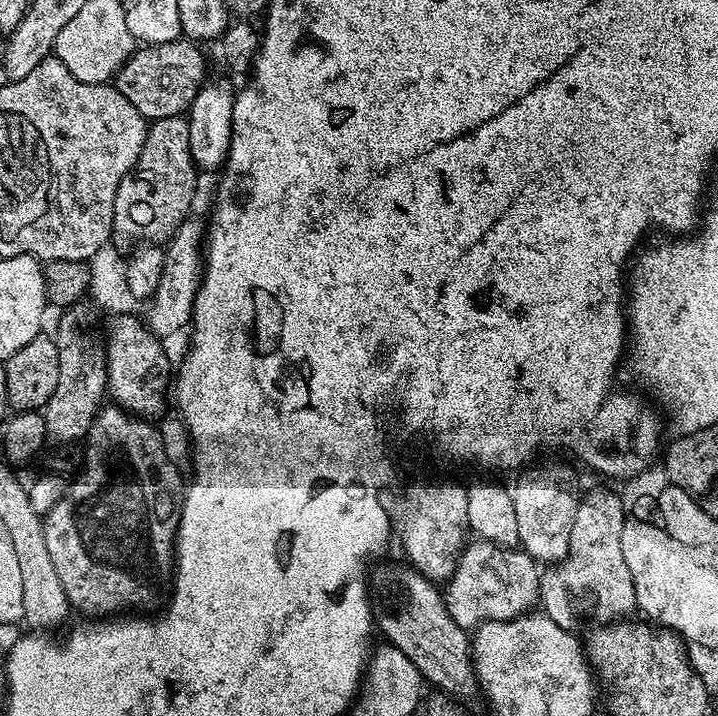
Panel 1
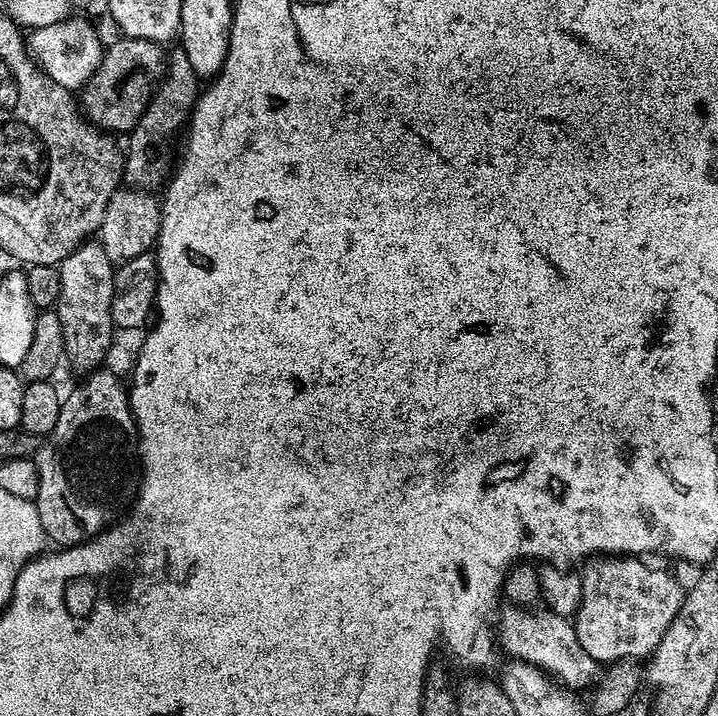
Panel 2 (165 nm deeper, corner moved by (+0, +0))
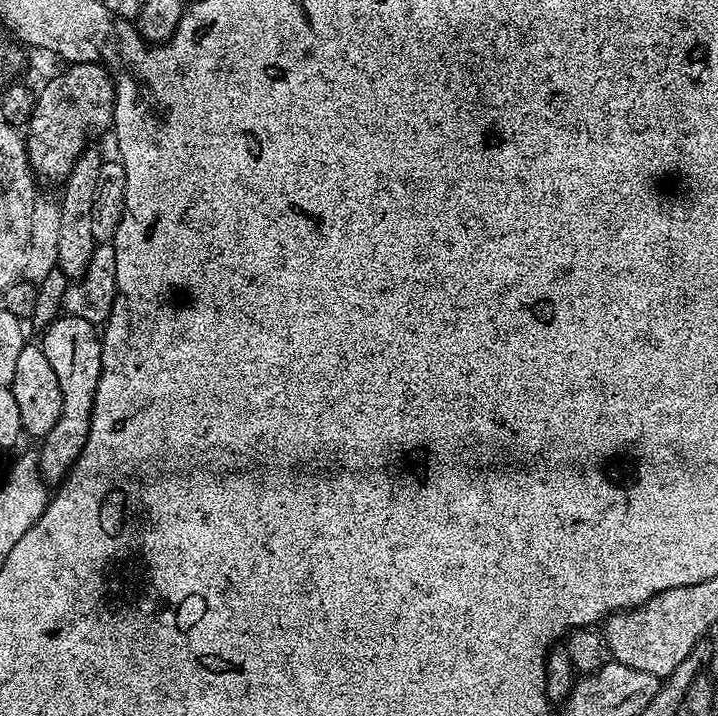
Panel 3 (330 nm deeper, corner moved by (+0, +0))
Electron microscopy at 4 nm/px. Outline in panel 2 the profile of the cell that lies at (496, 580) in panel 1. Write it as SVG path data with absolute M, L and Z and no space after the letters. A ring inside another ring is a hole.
M504 606L498 612L498 644L501 649L504 648L509 652L513 661L532 664L539 668L540 671L554 678L557 685L563 686L565 689L584 688L587 684L595 685L598 680L598 665L594 658L590 658L590 654L586 654L586 650L582 650L582 642L578 642L578 634L571 619L556 616L547 610L534 612L527 607Z

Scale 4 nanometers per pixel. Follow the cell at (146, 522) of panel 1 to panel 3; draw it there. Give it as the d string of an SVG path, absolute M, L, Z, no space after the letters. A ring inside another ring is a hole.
M61 314L53 324L43 329L42 347L54 374L58 374L58 386L62 386L62 414L54 422L54 430L43 437L40 457L40 474L49 485L56 486L67 476L72 464L80 456L88 443L88 427L92 421L92 399L96 397L96 387L102 374L101 333L97 325L84 314Z

